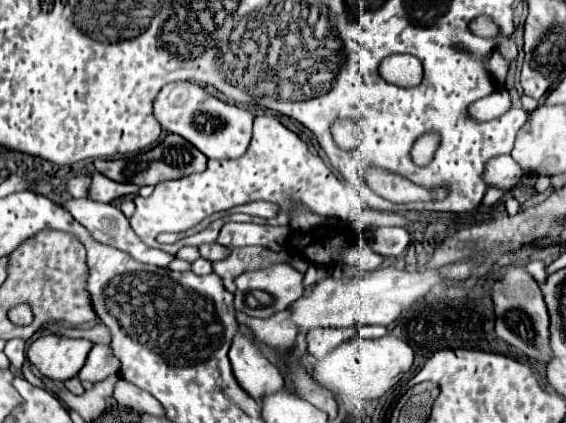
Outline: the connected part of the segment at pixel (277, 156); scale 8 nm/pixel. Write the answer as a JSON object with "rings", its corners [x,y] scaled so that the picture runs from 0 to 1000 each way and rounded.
{"rings":[[[458,267],[451,277],[447,329],[433,366],[426,366],[422,376],[369,376],[360,407],[341,409],[334,418],[323,418],[320,428],[288,433],[288,442],[277,442],[260,470],[242,461],[242,494],[228,522],[253,574],[260,574],[263,584],[277,584],[281,574],[274,560],[281,551],[330,546],[366,508],[429,485],[429,475],[475,475],[493,485],[489,513],[463,525],[479,534],[509,534],[511,480],[521,480],[525,470],[535,470],[542,494],[574,513],[574,522],[581,527],[595,527],[599,518],[613,513],[627,475],[638,480],[638,466],[620,452],[620,442],[613,447],[571,385],[571,376],[546,357],[542,338],[525,314],[507,305],[489,277]]]}

